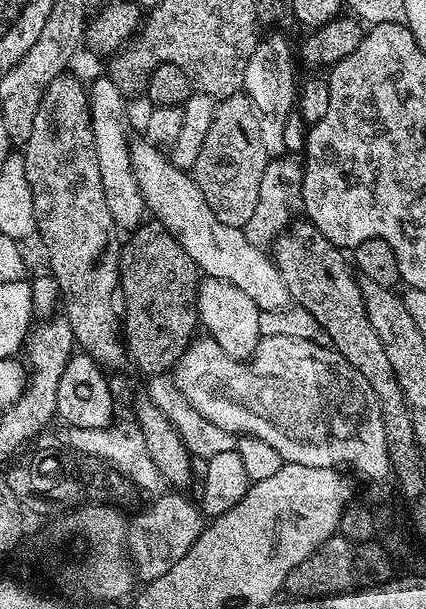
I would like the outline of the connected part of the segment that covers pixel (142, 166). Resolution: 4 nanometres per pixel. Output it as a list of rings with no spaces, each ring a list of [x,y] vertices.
[[[150,140],[142,141],[132,141],[130,147],[133,172],[137,176],[137,184],[146,209],[150,213],[152,210],[155,213],[152,215],[174,235],[181,248],[189,252],[189,256],[200,271],[206,277],[220,278],[236,285],[259,306],[260,310],[280,310],[282,306],[288,305],[292,301],[292,296],[289,288],[285,288],[285,280],[281,280],[281,272],[275,266],[272,255],[266,249],[254,246],[240,227],[221,224],[221,220],[217,220],[217,216],[213,214],[213,208],[205,204],[205,196],[201,196],[201,188],[195,183],[194,177],[188,171],[178,170],[171,163],[170,157],[156,143]]]

